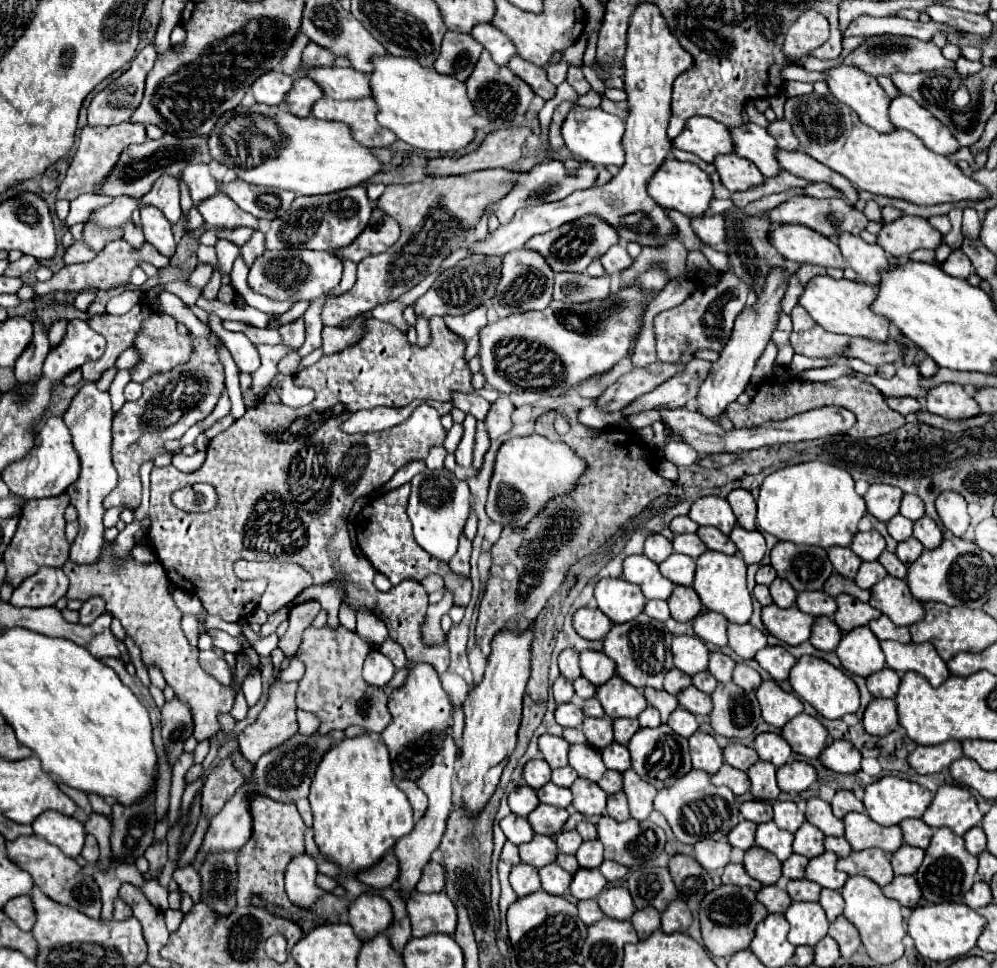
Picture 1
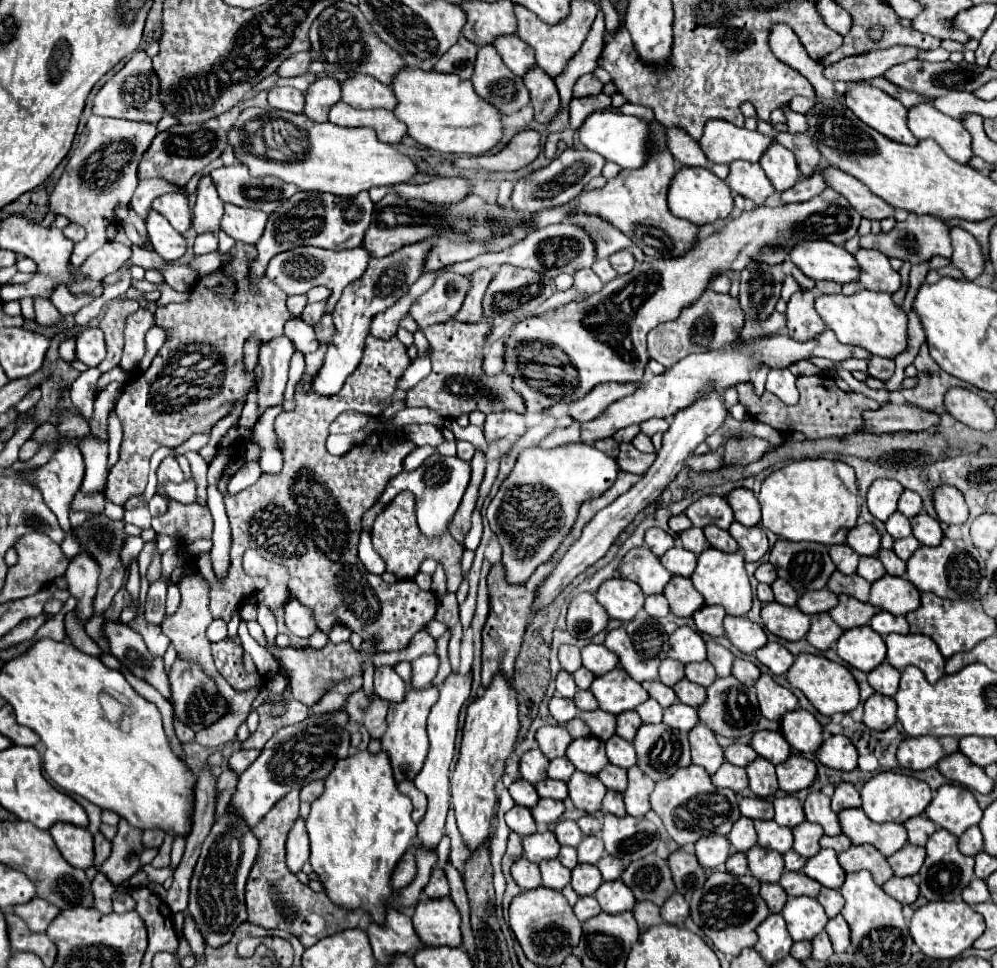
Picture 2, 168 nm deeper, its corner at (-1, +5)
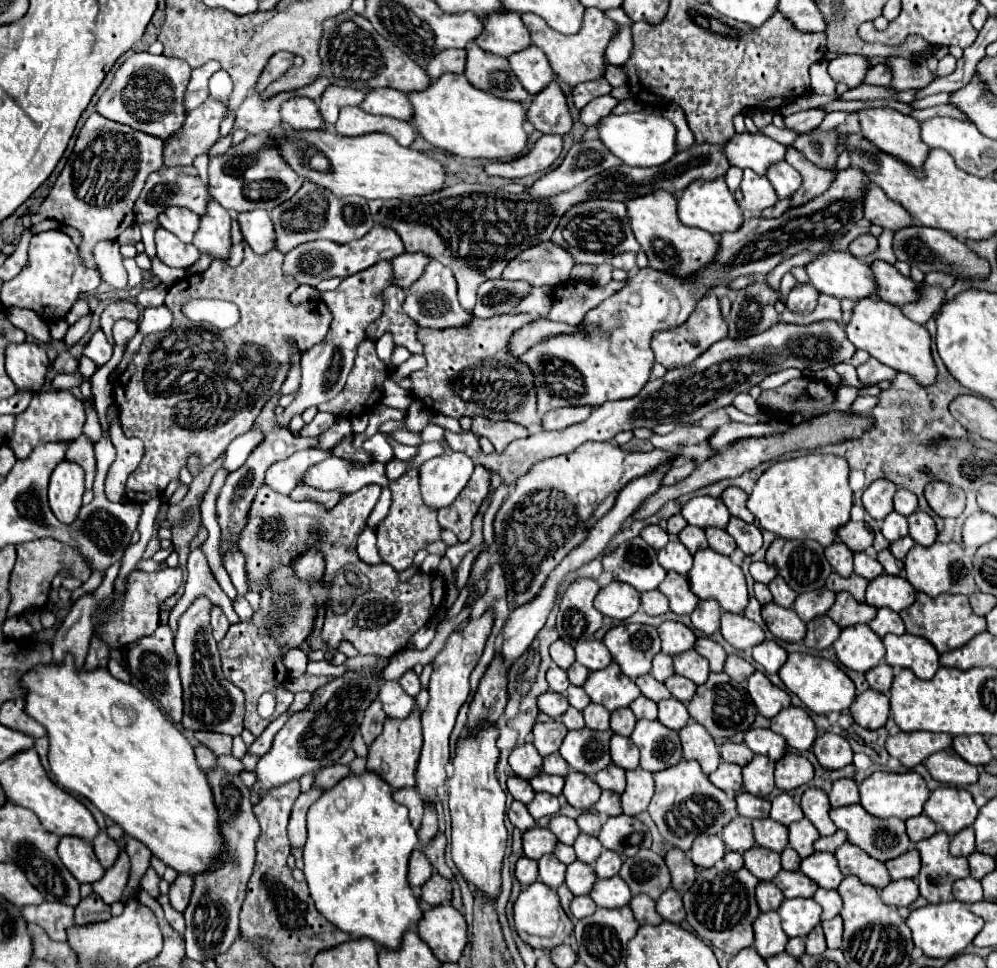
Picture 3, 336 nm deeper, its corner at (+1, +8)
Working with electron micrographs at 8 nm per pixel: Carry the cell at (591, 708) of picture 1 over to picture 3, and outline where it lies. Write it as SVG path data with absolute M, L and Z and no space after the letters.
M569 686L569 688L567 688L567 700L569 700L569 704L571 704L573 708L577 708L577 710L583 710L583 708L587 708L587 706L591 704L591 698L589 698L587 692L585 692L583 688L579 688L579 686Z

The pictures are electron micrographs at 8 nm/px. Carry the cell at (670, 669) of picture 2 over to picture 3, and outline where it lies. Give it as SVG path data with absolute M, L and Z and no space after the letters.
M659 652L655 658L653 658L653 670L651 670L651 674L657 678L657 680L667 680L669 676L673 676L675 674L675 670L673 670L673 658L671 656L667 656L667 654L663 654L663 652Z

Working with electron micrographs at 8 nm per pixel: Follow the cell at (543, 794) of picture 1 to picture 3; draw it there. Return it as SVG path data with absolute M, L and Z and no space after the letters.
M545 772L531 778L529 784L533 786L535 792L547 792L547 794L553 794L553 796L559 796L561 790L563 790L563 778L551 776L551 774L545 774Z

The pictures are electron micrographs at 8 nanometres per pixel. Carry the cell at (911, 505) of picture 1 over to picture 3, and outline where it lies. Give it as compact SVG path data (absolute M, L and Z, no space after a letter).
M897 490L895 494L895 512L911 516L917 510L917 496L909 490Z

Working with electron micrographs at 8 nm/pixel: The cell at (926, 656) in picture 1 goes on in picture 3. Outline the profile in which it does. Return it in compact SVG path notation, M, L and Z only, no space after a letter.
M887 634L883 644L887 648L885 662L893 668L909 668L921 680L931 680L939 670L939 652L929 640L911 634Z

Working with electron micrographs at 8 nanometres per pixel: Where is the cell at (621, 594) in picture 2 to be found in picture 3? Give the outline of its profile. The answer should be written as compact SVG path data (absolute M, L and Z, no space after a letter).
M619 582L603 586L595 596L595 608L603 616L615 620L627 620L631 614L637 612L639 604L641 604L639 592L635 592L635 588L631 588L629 584L619 584Z

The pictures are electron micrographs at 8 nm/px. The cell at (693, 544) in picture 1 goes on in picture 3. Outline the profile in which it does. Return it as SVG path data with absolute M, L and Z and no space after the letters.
M687 526L683 528L683 532L679 534L679 540L685 544L685 548L689 548L691 554L695 554L697 550L703 550L707 548L707 538L705 538L705 532L697 526Z

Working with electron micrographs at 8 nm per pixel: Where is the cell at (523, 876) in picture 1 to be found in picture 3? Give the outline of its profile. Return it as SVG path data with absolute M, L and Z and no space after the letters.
M523 856L517 860L515 864L515 876L521 882L521 886L531 886L533 882L539 880L539 870L537 870L537 862Z

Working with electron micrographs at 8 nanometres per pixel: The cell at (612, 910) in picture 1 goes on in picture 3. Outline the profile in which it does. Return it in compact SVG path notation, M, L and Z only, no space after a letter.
M613 876L613 878L607 878L607 880L597 880L593 890L591 890L591 898L597 906L621 908L621 906L629 904L631 892L619 876Z

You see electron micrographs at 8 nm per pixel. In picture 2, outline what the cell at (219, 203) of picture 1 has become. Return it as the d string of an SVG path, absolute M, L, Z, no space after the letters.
M225 205L225 215L221 221L221 229L231 235L235 241L255 245L263 235L267 223L267 215L263 211L249 211L245 207Z

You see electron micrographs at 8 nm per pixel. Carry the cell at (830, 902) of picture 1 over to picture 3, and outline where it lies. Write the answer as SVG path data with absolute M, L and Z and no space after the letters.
M819 888L819 890L815 892L815 896L813 896L813 898L815 898L815 900L821 904L821 908L823 908L823 914L821 914L821 918L823 918L823 920L829 920L829 918L837 916L837 914L841 912L841 908L843 908L841 896L839 896L835 890Z

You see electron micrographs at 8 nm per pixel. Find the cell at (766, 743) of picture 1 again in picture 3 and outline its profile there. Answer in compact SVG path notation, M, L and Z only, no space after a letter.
M753 728L745 734L745 744L755 752L755 754L763 754L769 760L777 762L783 758L787 742L783 740L783 736L775 734L769 728Z

